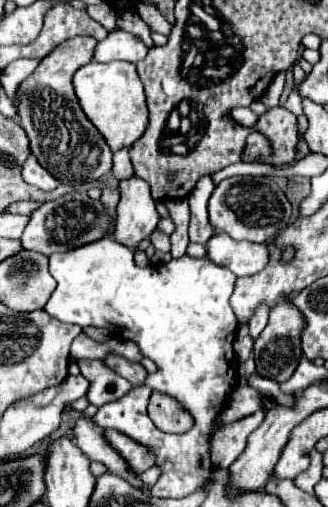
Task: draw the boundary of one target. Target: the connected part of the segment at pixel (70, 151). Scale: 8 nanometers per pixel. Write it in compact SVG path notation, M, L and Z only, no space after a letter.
M72 37L60 43L38 63L34 73L30 73L16 91L18 119L30 139L32 155L64 185L92 183L108 175L112 169L112 151L80 109L72 87L72 75L76 69L92 61L94 47L96 39L92 37Z

